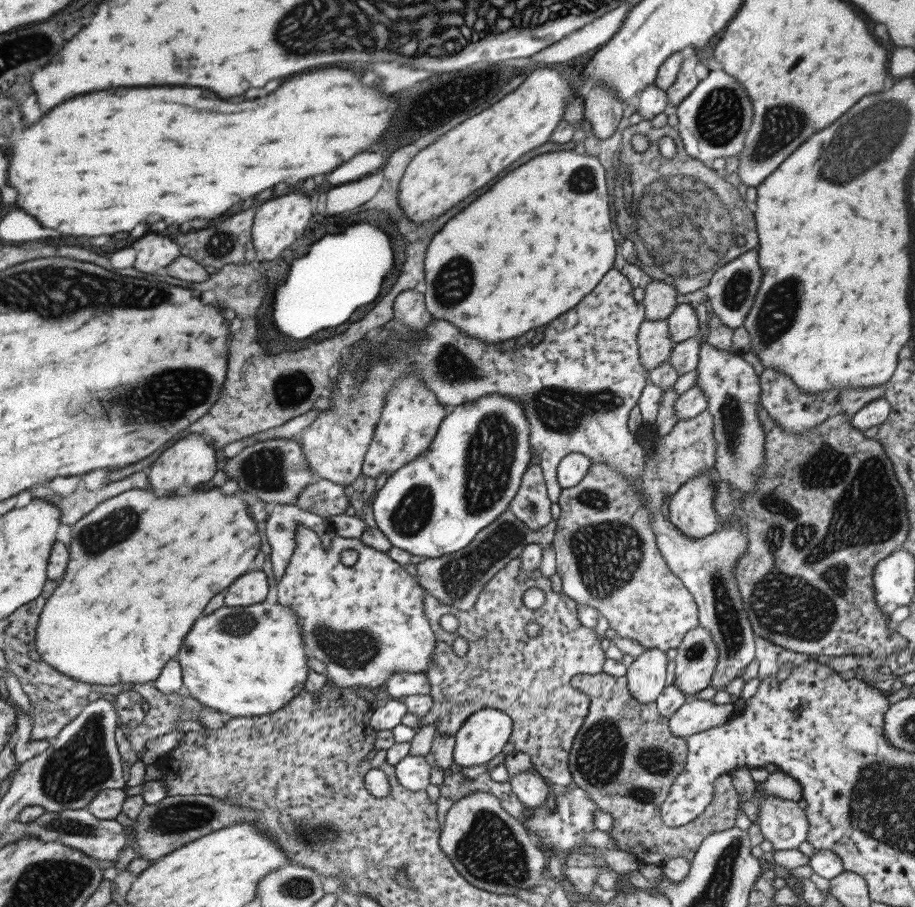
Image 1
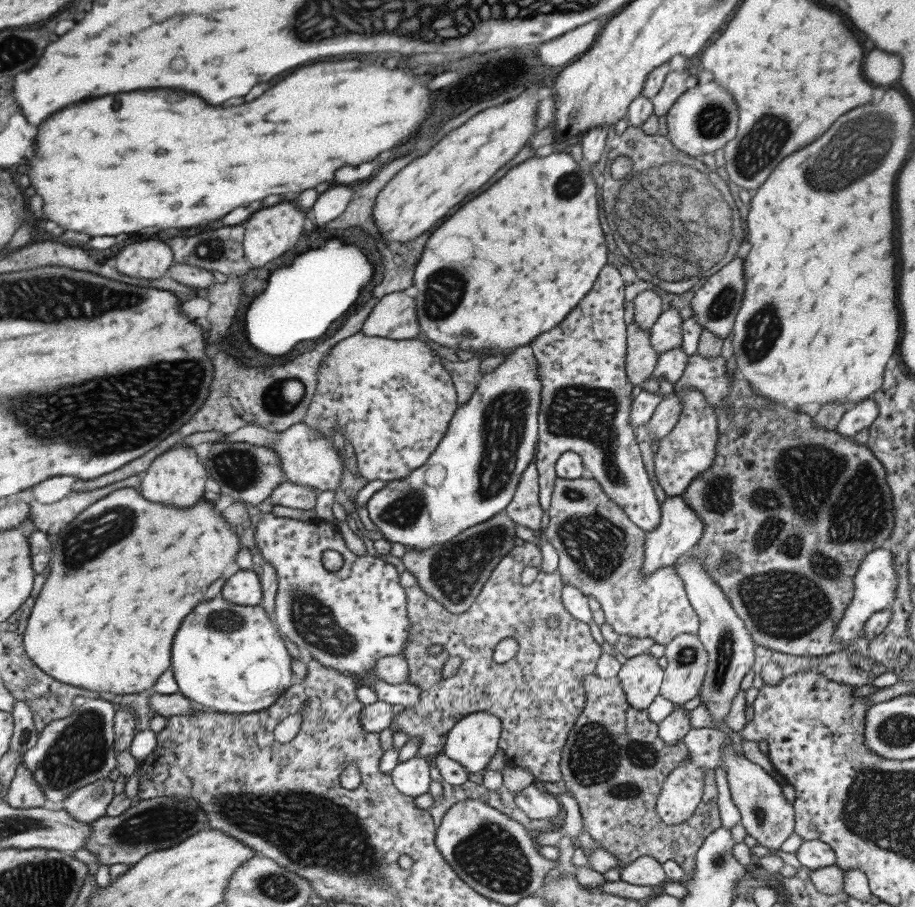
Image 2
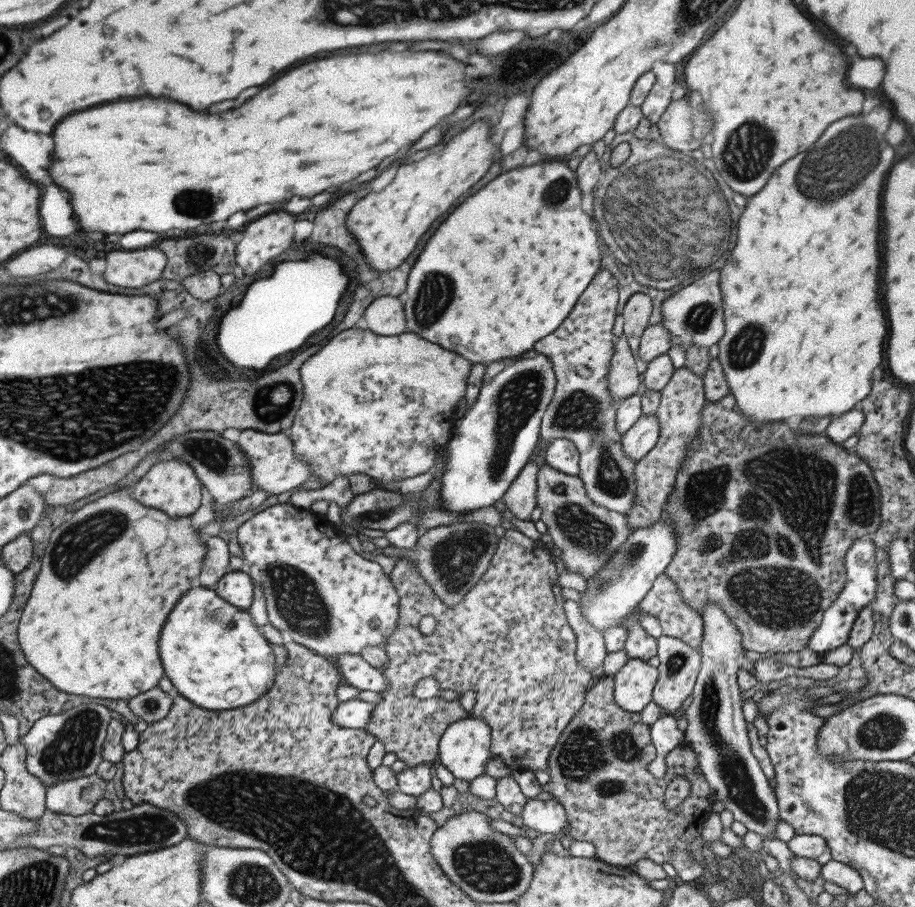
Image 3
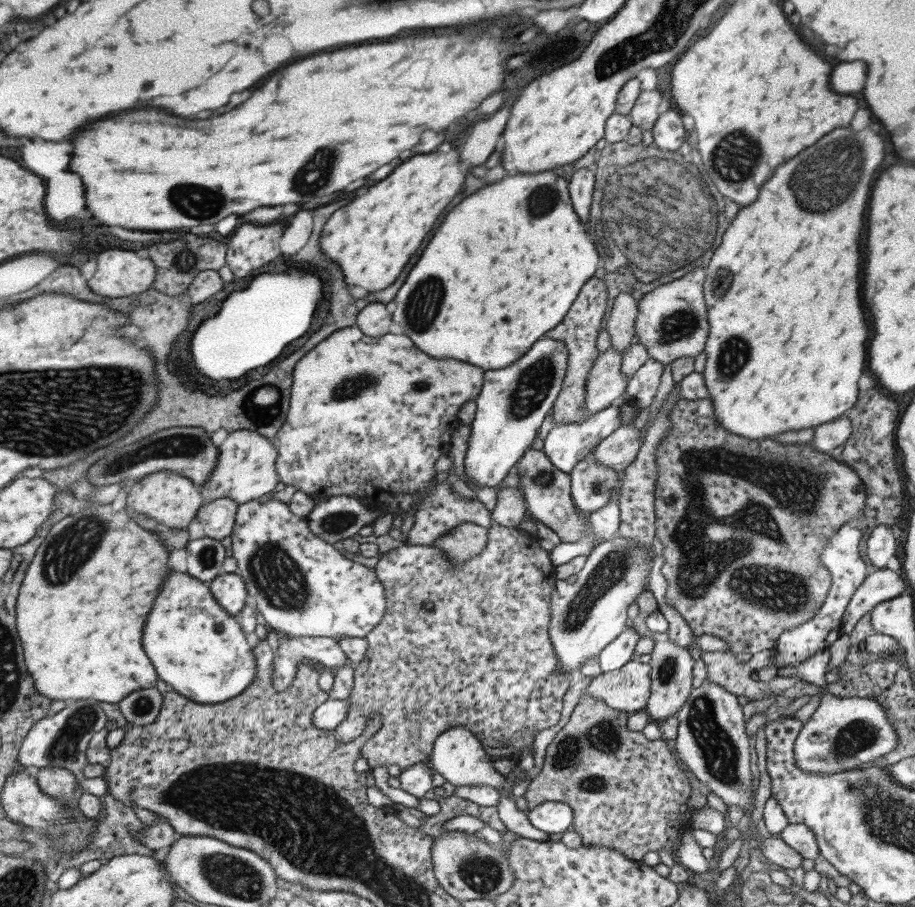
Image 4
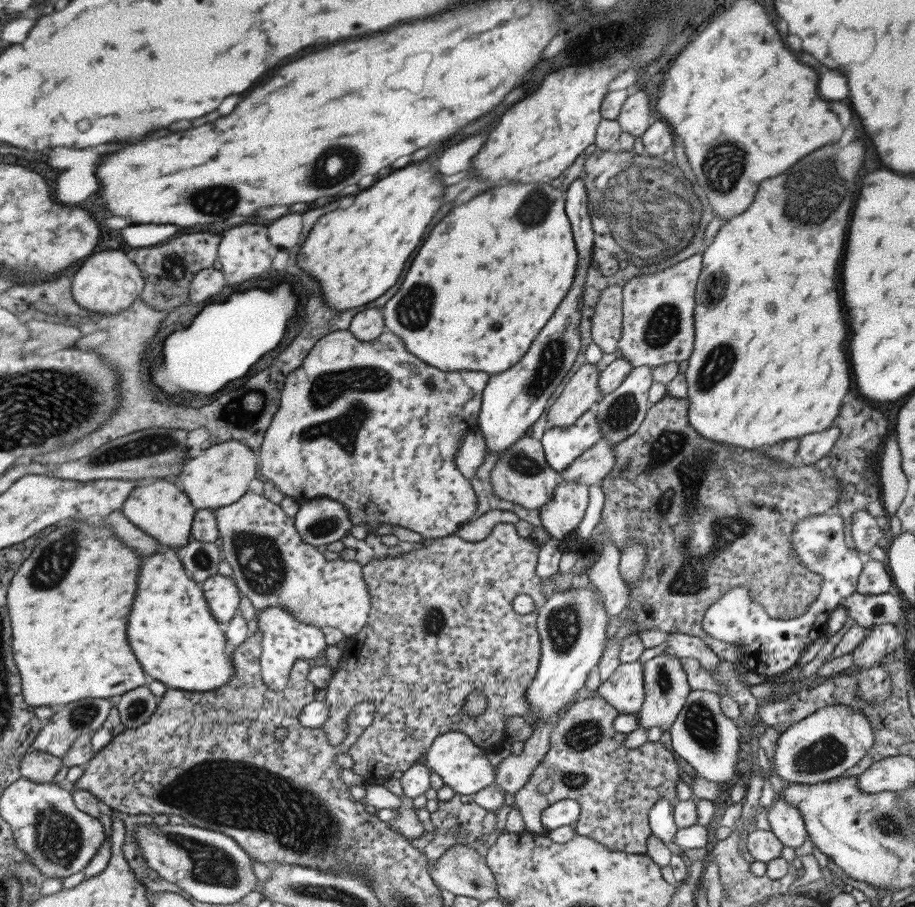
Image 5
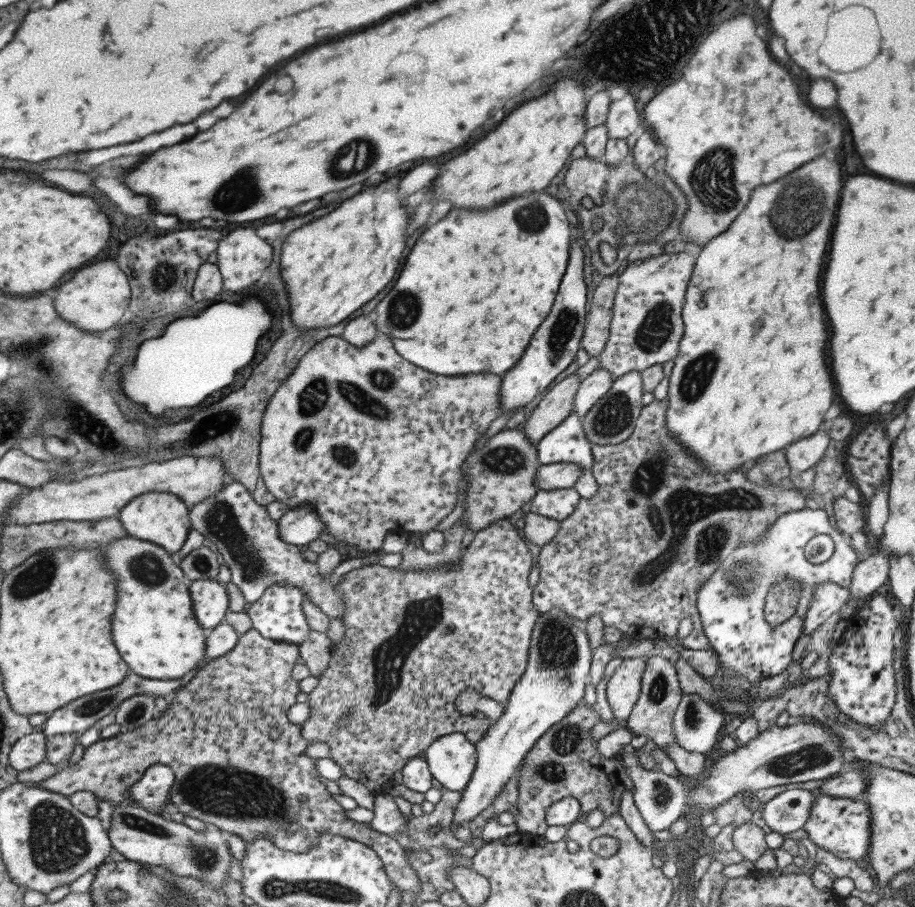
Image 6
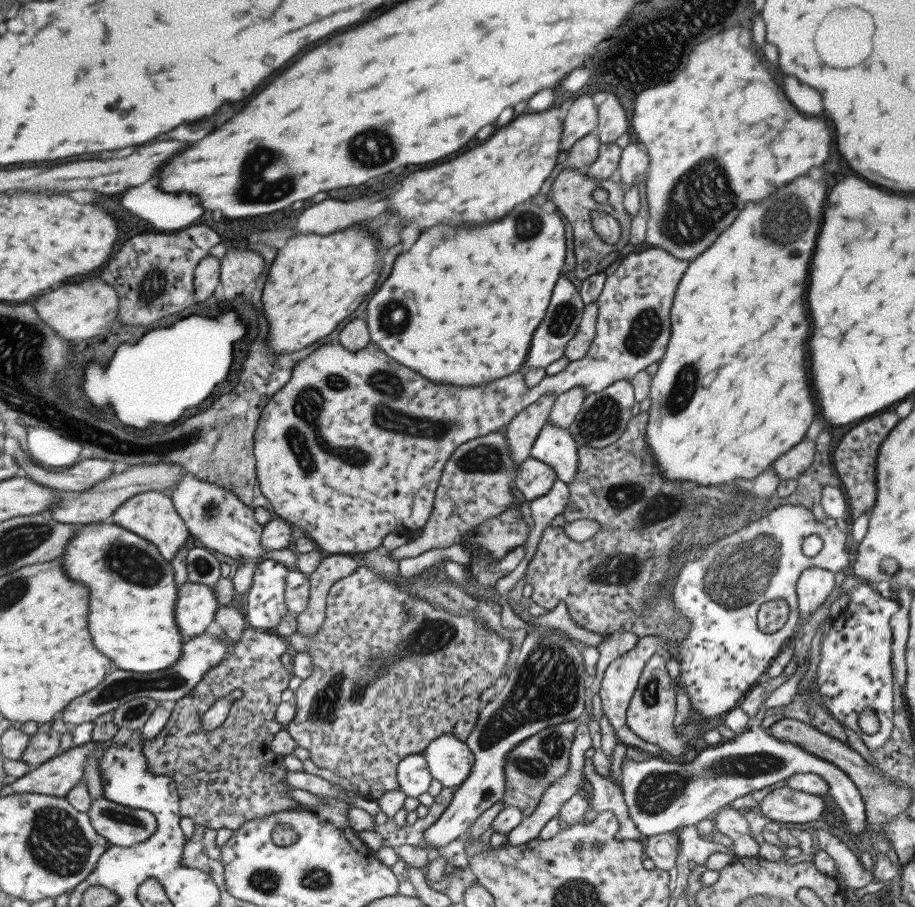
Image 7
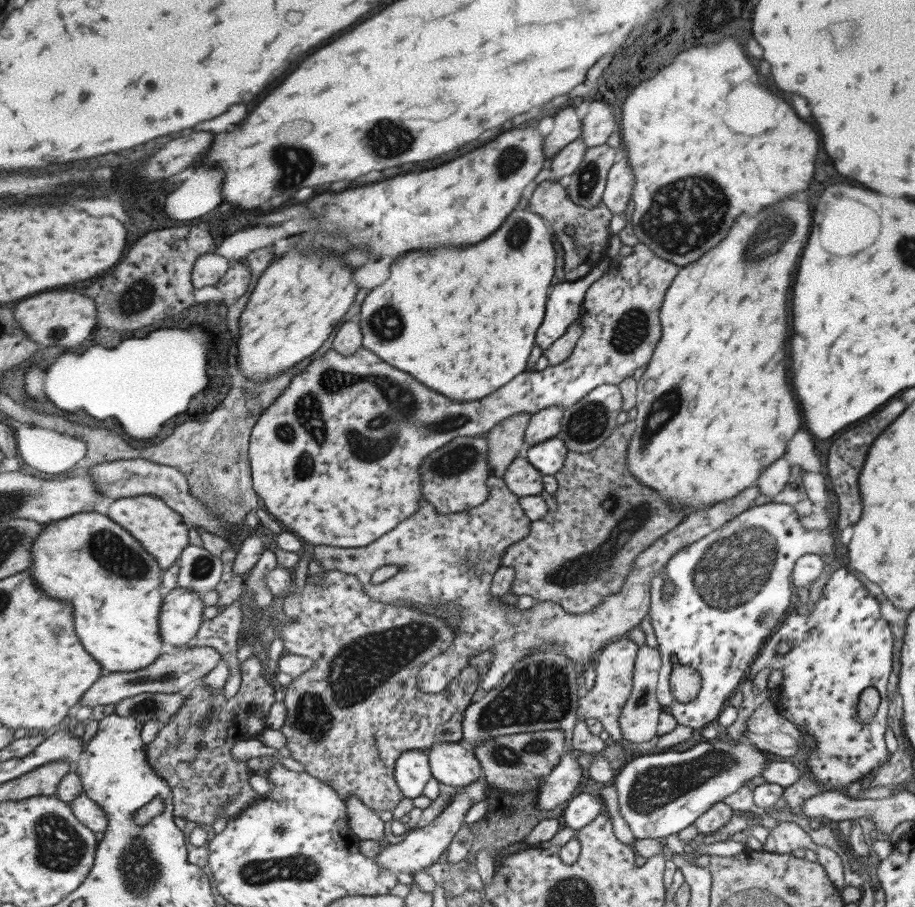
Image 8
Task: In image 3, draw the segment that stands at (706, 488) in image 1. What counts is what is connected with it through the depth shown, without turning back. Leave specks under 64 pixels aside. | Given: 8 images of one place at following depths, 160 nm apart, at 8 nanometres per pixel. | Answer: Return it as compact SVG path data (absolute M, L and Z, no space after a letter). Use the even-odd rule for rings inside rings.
M657 521L649 527L633 530L627 542L613 552L602 569L586 580L584 593L579 595L578 611L597 632L618 626L628 618L652 587L655 577L664 572L677 546L674 528L668 521Z

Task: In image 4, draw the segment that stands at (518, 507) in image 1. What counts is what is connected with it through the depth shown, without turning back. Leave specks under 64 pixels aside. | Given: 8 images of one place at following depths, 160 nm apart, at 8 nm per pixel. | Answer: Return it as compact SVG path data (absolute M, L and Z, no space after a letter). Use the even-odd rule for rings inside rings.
M506 487L496 493L496 503L490 511L490 517L501 526L513 528L524 520L525 510L520 488Z

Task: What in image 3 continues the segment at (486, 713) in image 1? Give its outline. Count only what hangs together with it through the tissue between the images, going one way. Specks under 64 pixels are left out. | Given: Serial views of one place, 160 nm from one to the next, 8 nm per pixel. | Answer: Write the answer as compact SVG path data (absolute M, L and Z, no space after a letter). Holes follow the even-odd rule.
M472 716L452 722L445 728L438 740L439 765L443 765L445 769L449 770L455 779L467 782L474 780L484 773L485 766L492 756L492 753L489 753L489 733L489 725L484 720Z

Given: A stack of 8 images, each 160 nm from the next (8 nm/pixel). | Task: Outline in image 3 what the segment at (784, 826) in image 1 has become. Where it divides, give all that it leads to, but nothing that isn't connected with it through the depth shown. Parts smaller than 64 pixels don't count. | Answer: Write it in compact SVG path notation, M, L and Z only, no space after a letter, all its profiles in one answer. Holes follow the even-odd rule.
M708 602L702 608L702 639L698 646L700 667L691 693L691 702L685 708L683 718L687 720L687 727L682 732L683 744L691 748L697 757L699 771L705 778L713 798L723 803L726 810L731 812L733 820L740 822L747 831L754 832L761 839L768 839L771 834L775 838L775 826L779 822L779 809L769 787L769 780L763 776L757 760L752 756L747 737L746 722L742 713L741 694L735 682L737 670L745 664L745 650L742 648L740 634L732 626L728 616L714 602Z

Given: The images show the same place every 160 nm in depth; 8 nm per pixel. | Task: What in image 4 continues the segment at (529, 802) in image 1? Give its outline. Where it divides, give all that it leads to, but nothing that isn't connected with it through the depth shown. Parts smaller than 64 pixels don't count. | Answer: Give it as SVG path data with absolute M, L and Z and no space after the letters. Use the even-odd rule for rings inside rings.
M545 802L526 813L527 822L547 835L559 834L572 824L570 806L561 802Z

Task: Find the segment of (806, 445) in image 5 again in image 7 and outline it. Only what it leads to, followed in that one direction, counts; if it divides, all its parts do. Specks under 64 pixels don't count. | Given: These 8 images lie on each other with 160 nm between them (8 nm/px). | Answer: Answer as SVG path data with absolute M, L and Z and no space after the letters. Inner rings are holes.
M814 439L799 441L772 462L773 472L780 480L796 479L812 463L814 448Z

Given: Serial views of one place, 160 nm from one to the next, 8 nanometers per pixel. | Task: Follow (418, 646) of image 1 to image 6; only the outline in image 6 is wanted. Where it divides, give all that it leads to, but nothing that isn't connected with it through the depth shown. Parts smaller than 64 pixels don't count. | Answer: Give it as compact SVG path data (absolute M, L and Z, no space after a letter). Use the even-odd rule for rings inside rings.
M238 482L225 483L213 496L205 497L198 503L192 504L188 510L190 528L194 528L205 540L209 540L215 546L219 560L230 572L230 581L240 590L245 602L255 602L265 587L272 584L291 585L301 590L301 594L307 595L313 604L316 604L327 618L342 617L342 600L338 598L336 586L342 576L350 570L372 565L373 562L383 567L397 567L401 561L401 554L382 554L380 550L370 552L370 555L362 558L350 558L341 561L331 571L327 579L319 575L315 563L303 561L302 546L283 542L278 537L278 526L265 511L265 506L260 506L251 498L251 493Z

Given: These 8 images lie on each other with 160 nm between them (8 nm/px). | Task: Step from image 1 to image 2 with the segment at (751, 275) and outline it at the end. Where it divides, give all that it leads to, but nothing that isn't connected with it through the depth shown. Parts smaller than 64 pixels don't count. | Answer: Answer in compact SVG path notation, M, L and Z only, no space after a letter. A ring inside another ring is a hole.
M735 257L727 264L724 264L721 269L718 269L713 275L703 281L703 286L693 294L689 309L693 320L701 326L701 329L713 333L719 339L725 339L732 333L732 324L736 317L737 310L741 306L741 298L743 298L743 272L741 272L743 264L741 258Z

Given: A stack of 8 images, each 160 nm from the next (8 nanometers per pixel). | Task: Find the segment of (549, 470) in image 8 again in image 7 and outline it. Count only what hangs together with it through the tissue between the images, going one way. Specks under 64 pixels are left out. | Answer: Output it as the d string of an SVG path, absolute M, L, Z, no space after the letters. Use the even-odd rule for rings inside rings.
M547 423L537 433L529 457L551 466L556 478L567 484L576 471L578 444L566 428Z

